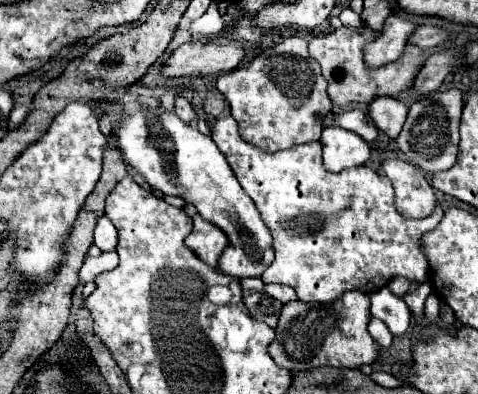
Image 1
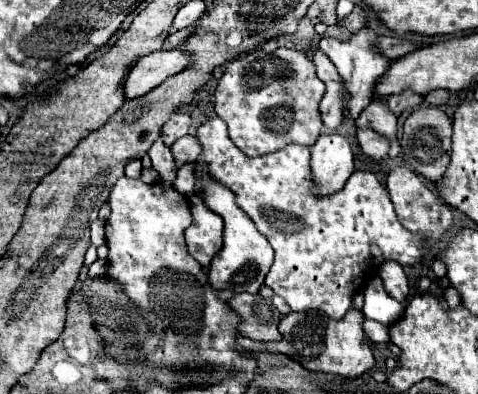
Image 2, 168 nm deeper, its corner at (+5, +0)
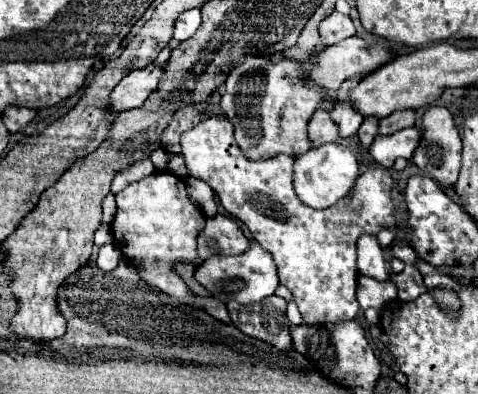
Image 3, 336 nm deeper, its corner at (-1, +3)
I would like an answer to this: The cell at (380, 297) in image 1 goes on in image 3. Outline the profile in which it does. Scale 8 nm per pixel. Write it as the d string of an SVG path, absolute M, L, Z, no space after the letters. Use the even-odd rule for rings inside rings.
M361 235L357 243L357 271L377 281L387 281L387 263L375 235Z

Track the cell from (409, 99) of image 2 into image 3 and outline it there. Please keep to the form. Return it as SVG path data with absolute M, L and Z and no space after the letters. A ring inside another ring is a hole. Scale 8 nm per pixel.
M395 111L379 121L379 135L391 135L399 129L415 125L415 111Z

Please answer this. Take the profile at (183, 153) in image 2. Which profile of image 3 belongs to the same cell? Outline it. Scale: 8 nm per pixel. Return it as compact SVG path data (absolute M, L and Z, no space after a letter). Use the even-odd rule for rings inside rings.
M175 155L171 161L169 161L169 167L167 167L171 173L175 173L179 179L187 179L187 169L185 169L185 161L181 155Z

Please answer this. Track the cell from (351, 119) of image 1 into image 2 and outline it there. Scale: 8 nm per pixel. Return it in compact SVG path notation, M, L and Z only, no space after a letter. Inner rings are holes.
M357 128L357 140L359 140L359 144L367 156L371 156L375 160L381 160L387 156L389 142L387 142L387 138L379 136L377 132L373 132L369 128L365 128L365 130Z

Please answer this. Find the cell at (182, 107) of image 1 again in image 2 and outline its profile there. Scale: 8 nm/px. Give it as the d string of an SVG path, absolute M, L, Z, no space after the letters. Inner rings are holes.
M173 112L171 118L165 122L161 134L163 134L163 142L167 146L171 146L175 140L179 140L181 136L189 134L191 128L191 116L183 114L183 112Z

